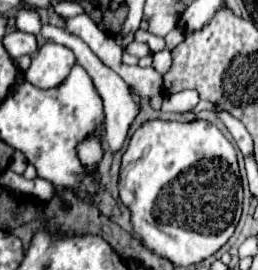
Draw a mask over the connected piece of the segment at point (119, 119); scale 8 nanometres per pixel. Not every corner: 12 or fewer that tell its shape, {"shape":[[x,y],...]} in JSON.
{"shape":[[52,24],[46,40],[68,46],[104,104],[104,138],[124,148],[138,106],[116,72],[78,36]]}

